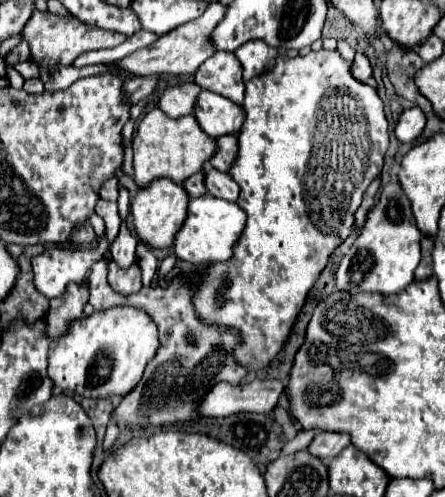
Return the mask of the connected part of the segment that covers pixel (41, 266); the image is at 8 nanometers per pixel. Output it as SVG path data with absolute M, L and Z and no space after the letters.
M105 235L100 237L94 250L46 246L42 254L32 258L34 288L46 298L56 298L66 290L70 282L84 282L88 272L100 256L106 252L110 243Z

